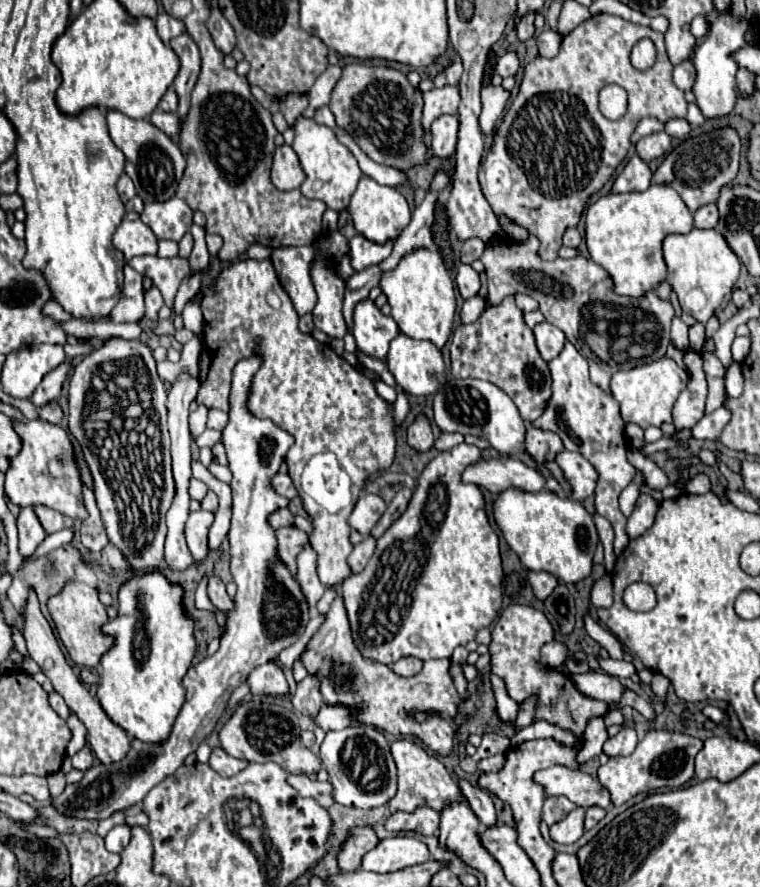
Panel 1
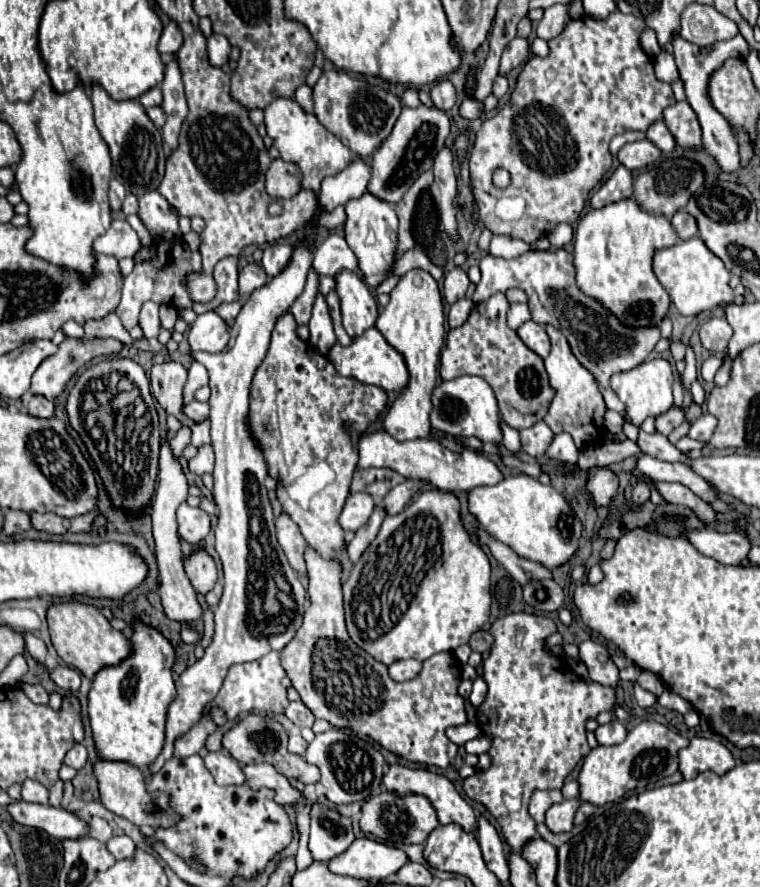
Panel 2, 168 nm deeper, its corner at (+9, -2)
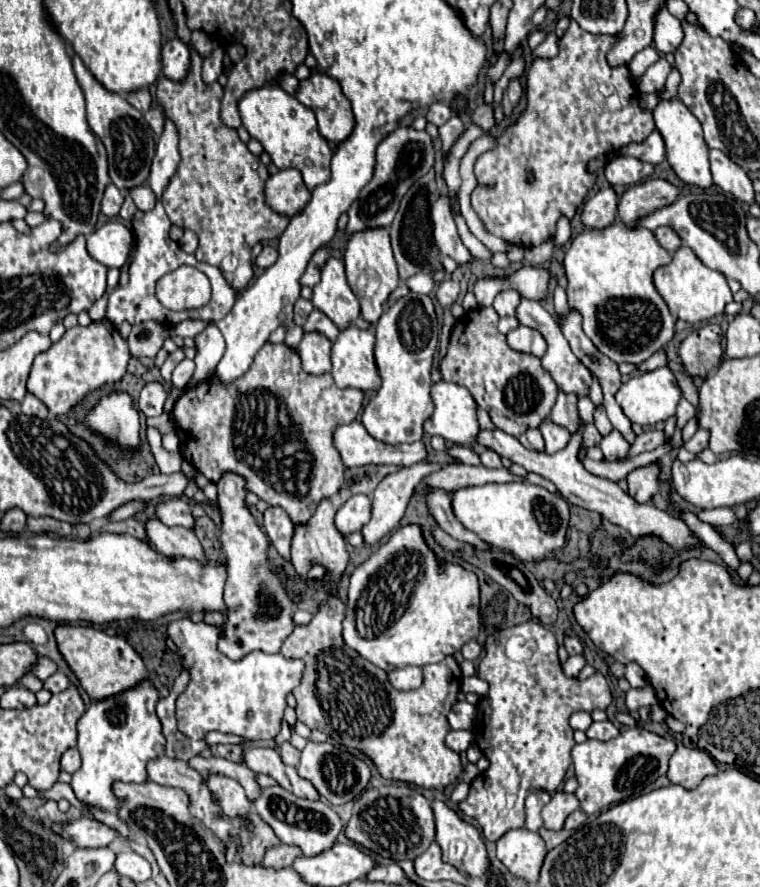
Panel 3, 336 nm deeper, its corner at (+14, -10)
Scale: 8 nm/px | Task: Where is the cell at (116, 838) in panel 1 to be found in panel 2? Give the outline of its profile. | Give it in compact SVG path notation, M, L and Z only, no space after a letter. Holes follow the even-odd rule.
M119 835L119 837L113 837L109 843L107 843L111 855L119 861L119 859L133 859L135 855L135 843L127 837L127 835Z

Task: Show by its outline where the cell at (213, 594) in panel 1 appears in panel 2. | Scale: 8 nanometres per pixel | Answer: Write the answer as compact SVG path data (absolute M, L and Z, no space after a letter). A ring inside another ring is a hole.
M193 549L187 557L183 557L183 567L197 593L205 595L213 589L217 581L217 567L205 549Z

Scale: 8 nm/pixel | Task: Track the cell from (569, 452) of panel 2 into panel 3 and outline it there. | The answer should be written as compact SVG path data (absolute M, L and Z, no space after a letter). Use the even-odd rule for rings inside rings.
M544 421L540 425L540 431L542 431L542 437L546 441L546 453L548 455L552 455L556 451L562 451L570 441L570 433L564 427L560 427L552 421Z

